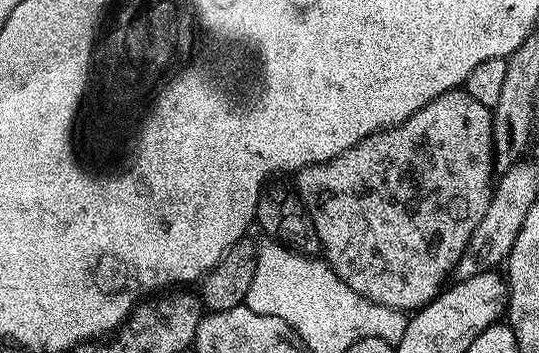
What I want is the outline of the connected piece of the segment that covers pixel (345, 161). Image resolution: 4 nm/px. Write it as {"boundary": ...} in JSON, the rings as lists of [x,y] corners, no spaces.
{"boundary":[[[463,89],[447,91],[434,97],[434,101],[430,101],[430,105],[418,109],[418,113],[414,113],[396,127],[366,137],[358,145],[346,149],[346,153],[342,153],[330,161],[302,168],[295,172],[294,179],[296,179],[295,190],[304,203],[308,216],[314,221],[314,229],[320,238],[323,258],[333,273],[342,281],[346,281],[346,285],[350,285],[350,289],[354,289],[354,293],[358,293],[378,305],[386,305],[405,313],[415,312],[419,308],[425,307],[434,296],[440,294],[446,283],[444,278],[455,272],[456,262],[460,260],[466,249],[466,241],[470,241],[470,233],[474,233],[474,229],[478,229],[478,221],[482,221],[482,216],[486,213],[486,205],[490,205],[492,200],[494,186],[492,112],[486,105],[474,101],[474,97],[467,95]]]}

